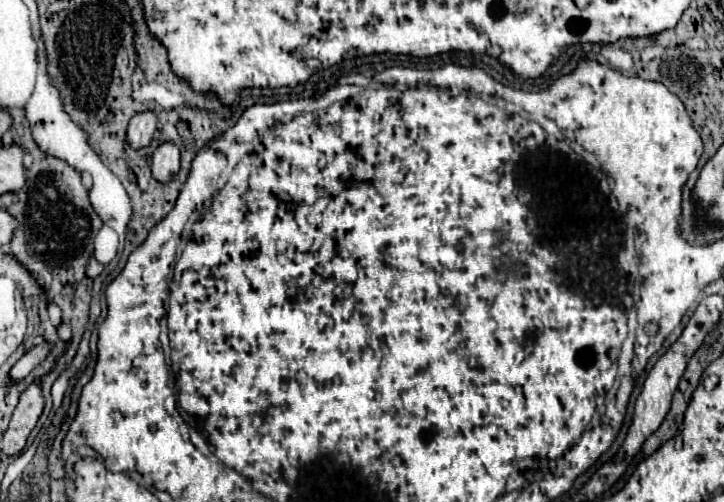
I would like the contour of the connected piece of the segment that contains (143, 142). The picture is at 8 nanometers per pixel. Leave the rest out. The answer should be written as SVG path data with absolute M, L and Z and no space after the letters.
M152 111L136 113L130 119L126 141L132 149L142 149L142 147L150 145L154 131L156 131L156 115Z

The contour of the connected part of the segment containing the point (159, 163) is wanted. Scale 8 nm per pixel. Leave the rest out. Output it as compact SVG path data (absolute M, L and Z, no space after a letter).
M162 143L152 157L152 175L160 183L168 183L180 169L180 151L174 143Z

